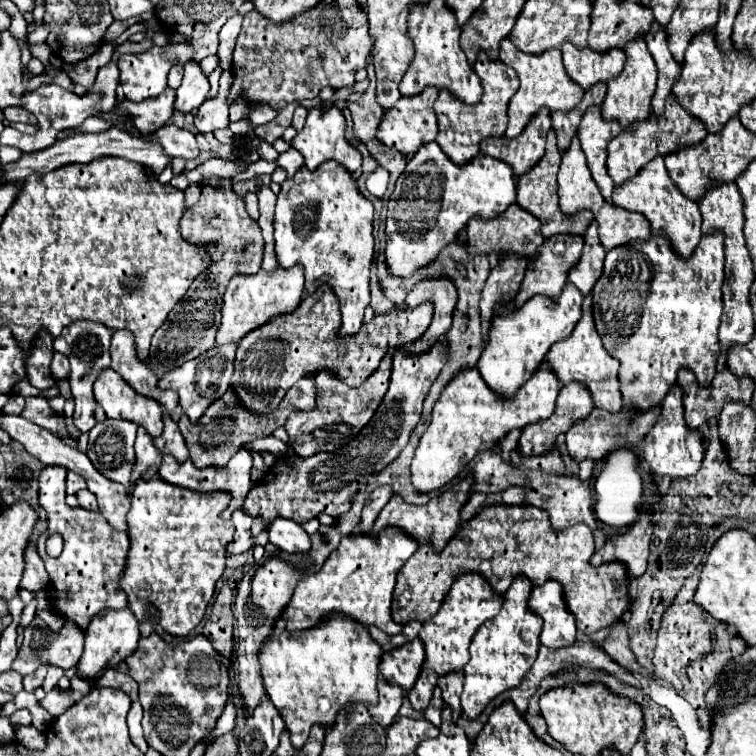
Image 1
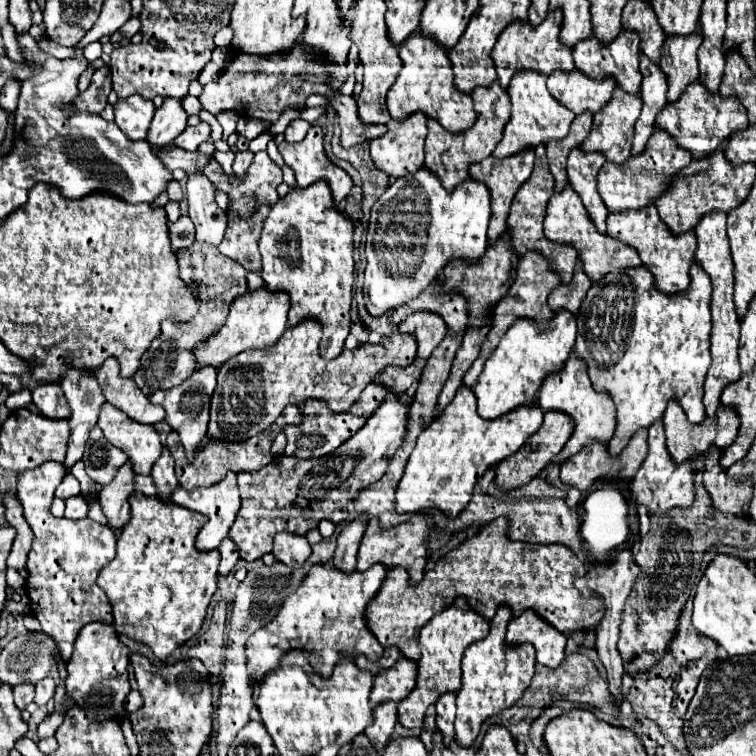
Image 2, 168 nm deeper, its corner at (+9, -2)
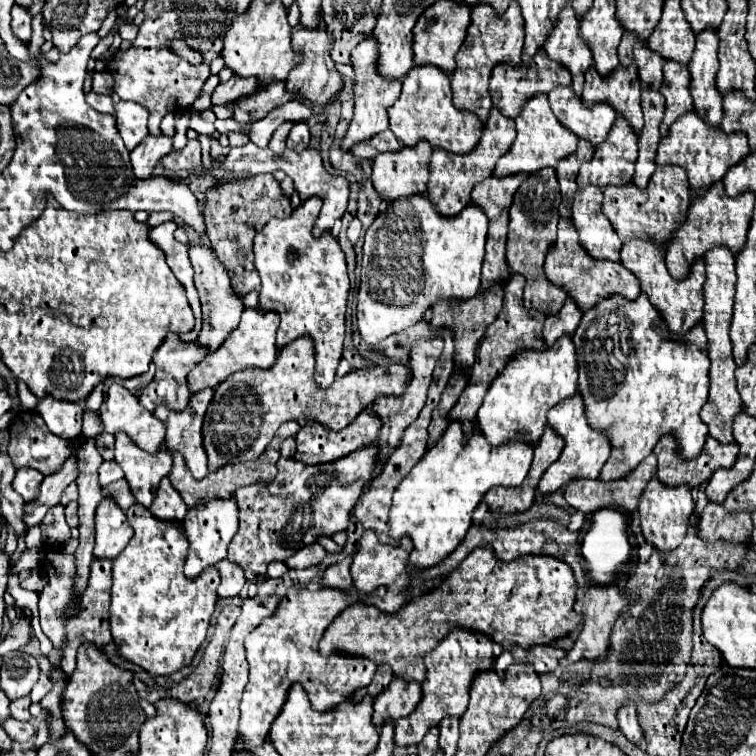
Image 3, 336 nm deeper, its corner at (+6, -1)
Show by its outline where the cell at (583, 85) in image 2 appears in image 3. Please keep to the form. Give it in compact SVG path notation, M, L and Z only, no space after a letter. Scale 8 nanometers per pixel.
M555 85L549 93L549 103L557 119L577 133L577 137L591 141L593 145L599 145L605 141L613 121L615 111L607 103L595 103L587 105L571 85Z

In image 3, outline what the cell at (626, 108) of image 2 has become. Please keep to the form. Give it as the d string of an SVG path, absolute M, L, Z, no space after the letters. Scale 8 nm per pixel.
M619 115L615 119L611 131L609 131L609 137L601 145L595 147L595 153L593 153L593 157L589 161L581 163L577 183L579 183L579 187L587 185L587 183L593 183L593 185L599 185L599 187L615 185L615 183L623 185L623 181L633 179L635 159L637 159L637 133L629 125L629 121L623 115Z

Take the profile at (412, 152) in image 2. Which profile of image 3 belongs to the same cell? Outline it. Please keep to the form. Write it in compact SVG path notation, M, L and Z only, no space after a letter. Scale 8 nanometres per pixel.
M419 141L413 147L379 153L373 159L373 185L383 199L409 197L427 189L429 179L429 141Z

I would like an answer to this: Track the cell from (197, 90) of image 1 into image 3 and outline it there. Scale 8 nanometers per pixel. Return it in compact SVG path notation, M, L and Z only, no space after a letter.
M159 133L159 135L147 135L141 145L137 145L131 151L131 165L135 177L149 177L159 163L163 155L167 155L173 149L173 137Z

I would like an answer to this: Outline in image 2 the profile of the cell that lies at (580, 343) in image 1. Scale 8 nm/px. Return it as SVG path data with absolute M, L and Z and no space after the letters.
M572 352L566 366L556 372L556 374L550 374L544 384L542 384L542 390L538 394L538 406L544 410L544 412L564 412L572 418L574 422L574 432L570 436L570 440L566 442L566 446L558 452L558 458L554 458L554 464L562 464L566 460L570 460L572 456L576 456L580 450L584 450L586 446L590 446L590 442L598 442L598 444L606 444L610 442L610 438L614 436L614 428L616 428L616 408L614 408L614 402L602 394L602 392L596 392L592 388L592 382L588 378L588 372L586 372L586 366L584 362Z

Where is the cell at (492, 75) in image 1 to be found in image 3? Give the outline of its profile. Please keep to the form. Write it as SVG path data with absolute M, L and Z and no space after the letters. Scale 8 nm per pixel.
M493 107L489 113L489 121L485 121L485 125L483 125L483 135L473 151L457 155L457 153L449 153L445 149L433 147L431 165L429 165L431 177L429 177L427 193L429 193L431 201L437 205L437 211L441 215L457 215L469 203L469 195L471 195L473 185L493 173L497 159L509 149L513 139L515 139L513 119L505 117L497 107Z

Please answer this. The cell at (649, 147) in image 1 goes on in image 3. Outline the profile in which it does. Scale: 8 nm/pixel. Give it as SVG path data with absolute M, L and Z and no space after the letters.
M659 165L647 187L637 187L629 181L625 185L607 185L603 195L603 213L613 223L621 241L631 237L653 237L655 241L667 243L669 233L677 229L681 217L685 217L685 209L691 203L687 171L681 165Z

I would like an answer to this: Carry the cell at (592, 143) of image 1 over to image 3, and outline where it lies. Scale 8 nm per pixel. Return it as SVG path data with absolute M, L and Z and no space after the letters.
M597 185L579 187L573 197L573 221L579 229L579 241L597 259L619 261L621 239L617 237L609 219L601 213L603 193Z

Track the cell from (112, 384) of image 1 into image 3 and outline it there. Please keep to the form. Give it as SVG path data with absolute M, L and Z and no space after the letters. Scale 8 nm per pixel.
M115 433L115 461L125 471L125 479L129 481L137 503L149 507L161 477L169 475L171 471L169 451L147 453L145 449L135 445L129 435Z

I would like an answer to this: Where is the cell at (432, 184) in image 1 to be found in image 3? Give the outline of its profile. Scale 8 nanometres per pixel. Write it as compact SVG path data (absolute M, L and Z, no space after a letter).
M417 193L413 197L399 197L387 205L383 213L375 217L365 233L363 245L363 269L359 285L357 303L357 325L361 337L373 347L391 333L403 331L417 323L425 311L435 305L437 299L469 299L479 291L481 285L481 265L485 255L487 225L483 209L475 203L463 207L459 215L443 217L427 193Z

